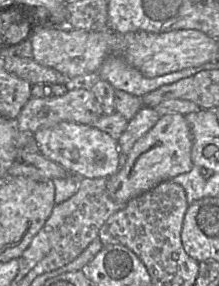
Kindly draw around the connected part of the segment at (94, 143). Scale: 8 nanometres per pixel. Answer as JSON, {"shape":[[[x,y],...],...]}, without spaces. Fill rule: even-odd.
{"shape":[[[64,121],[42,127],[32,136],[34,147],[44,157],[80,178],[109,178],[120,168],[120,151],[117,141],[93,126]]]}

